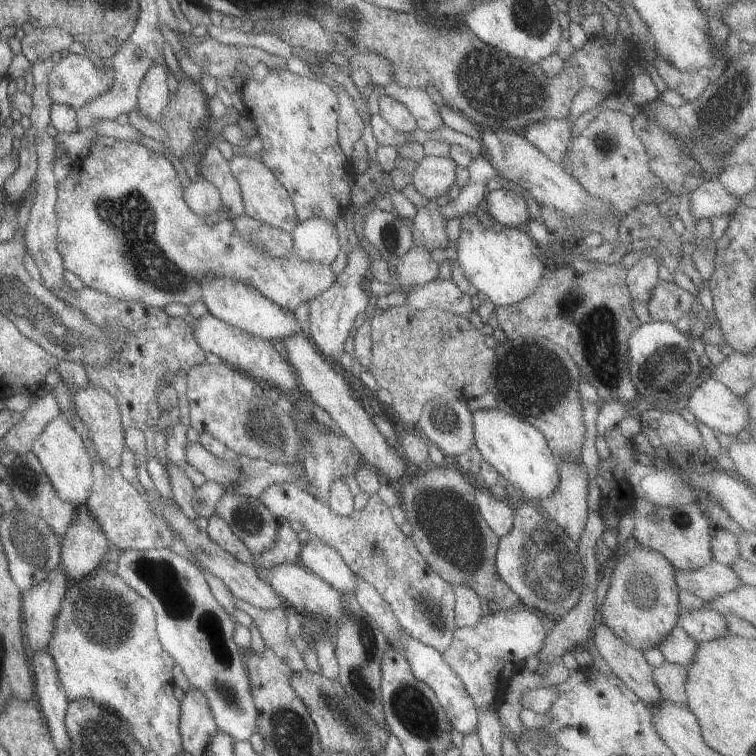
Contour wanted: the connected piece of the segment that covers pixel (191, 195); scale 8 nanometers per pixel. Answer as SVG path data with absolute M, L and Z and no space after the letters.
M201 178L191 180L187 186L183 186L181 198L183 198L183 202L185 202L185 206L189 210L193 210L195 214L201 214L205 218L219 208L217 190L209 182L205 182Z

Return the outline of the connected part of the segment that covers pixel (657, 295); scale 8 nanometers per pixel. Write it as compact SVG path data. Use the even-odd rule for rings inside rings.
M657 280L655 288L647 298L647 312L651 320L671 322L675 324L679 318L689 318L691 306L697 298L685 290L681 290L671 280Z

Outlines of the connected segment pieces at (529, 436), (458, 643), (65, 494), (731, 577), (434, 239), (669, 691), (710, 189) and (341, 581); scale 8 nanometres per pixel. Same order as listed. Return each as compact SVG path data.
M479 410L473 412L473 432L473 446L477 448L481 460L487 462L487 466L491 466L491 470L495 470L495 474L501 476L507 484L511 484L523 496L525 504L533 500L543 500L551 492L555 492L559 484L559 458L551 454L545 436L539 430L503 412Z
M519 606L517 610L501 610L501 612L483 616L481 622L477 622L473 628L455 628L451 644L441 654L441 660L449 666L449 670L463 684L473 706L477 710L493 712L499 722L503 738L515 744L519 740L513 738L513 734L507 730L507 726L497 716L495 696L499 694L499 690L503 690L505 680L509 680L509 670L517 664L525 664L527 658L535 656L541 650L545 636L547 632L543 628L543 616L539 616L537 612L529 608Z
M61 414L55 420L51 420L41 434L35 438L35 442L29 446L29 452L37 458L37 462L41 464L51 488L55 490L55 496L63 502L73 504L75 508L83 508L85 500L91 492L91 484L93 484L93 464L91 464L91 456L83 444L83 438L79 438L79 434L71 428L71 424L67 422L67 418Z
M707 562L697 568L673 568L673 582L679 592L689 592L703 602L739 584L731 568L717 562Z
M433 202L425 204L417 208L411 222L407 222L411 234L411 248L423 248L425 252L433 252L447 242L447 234L443 230L447 220L443 220L437 208L439 206L435 206Z
M661 662L653 668L653 682L661 694L663 702L685 706L685 680L687 680L687 668Z
M703 180L699 186L695 186L693 190L689 190L689 194L685 196L687 200L687 212L695 218L695 220L713 220L721 214L733 214L739 208L739 198L729 196L719 182L713 180Z
M311 538L311 542L301 546L299 564L337 592L341 592L341 594L355 592L357 578L343 564L343 560L337 556L337 552L331 550L329 546L323 546L323 542Z

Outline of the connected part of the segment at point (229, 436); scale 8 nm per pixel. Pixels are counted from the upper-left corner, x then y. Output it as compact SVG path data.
M223 362L217 364L199 364L193 366L187 374L187 386L185 386L185 396L187 396L187 408L189 408L189 428L195 430L199 436L207 434L213 440L221 442L227 450L235 452L237 456L247 456L257 458L257 460L267 460L267 462L281 462L281 464L293 464L295 462L295 442L297 442L297 434L295 428L297 424L293 424L289 420L289 410L283 408L275 408L273 402L265 400L263 394L265 390L255 384L251 378L231 370L229 366L225 366Z

